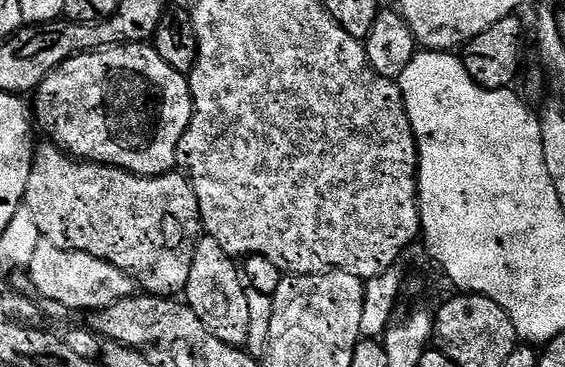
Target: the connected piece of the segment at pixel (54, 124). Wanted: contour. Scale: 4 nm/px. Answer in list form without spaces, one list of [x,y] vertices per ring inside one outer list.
[[[139,42],[129,46],[107,46],[105,50],[89,50],[86,54],[76,54],[70,60],[66,60],[41,84],[35,91],[36,110],[34,106],[34,118],[40,126],[49,134],[51,141],[67,152],[71,157],[79,158],[85,162],[97,162],[103,166],[117,166],[120,170],[128,170],[131,174],[137,174],[143,178],[153,178],[159,174],[171,174],[177,169],[178,159],[176,149],[182,140],[182,136],[188,131],[188,125],[192,119],[192,93],[188,87],[188,79],[185,75],[174,72],[162,56],[158,56],[155,45]]]

